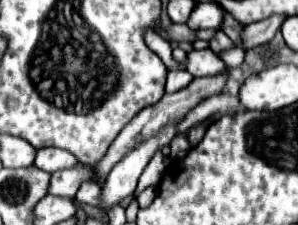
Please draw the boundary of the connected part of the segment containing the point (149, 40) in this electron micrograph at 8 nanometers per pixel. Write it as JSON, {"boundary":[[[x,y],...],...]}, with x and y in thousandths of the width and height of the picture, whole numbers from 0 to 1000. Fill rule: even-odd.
{"boundary":[[[490,133],[490,196],[537,249],[537,267],[564,293],[564,311],[624,311],[624,267],[617,276],[584,267],[577,204],[557,178],[530,169],[530,151],[517,133]]]}

